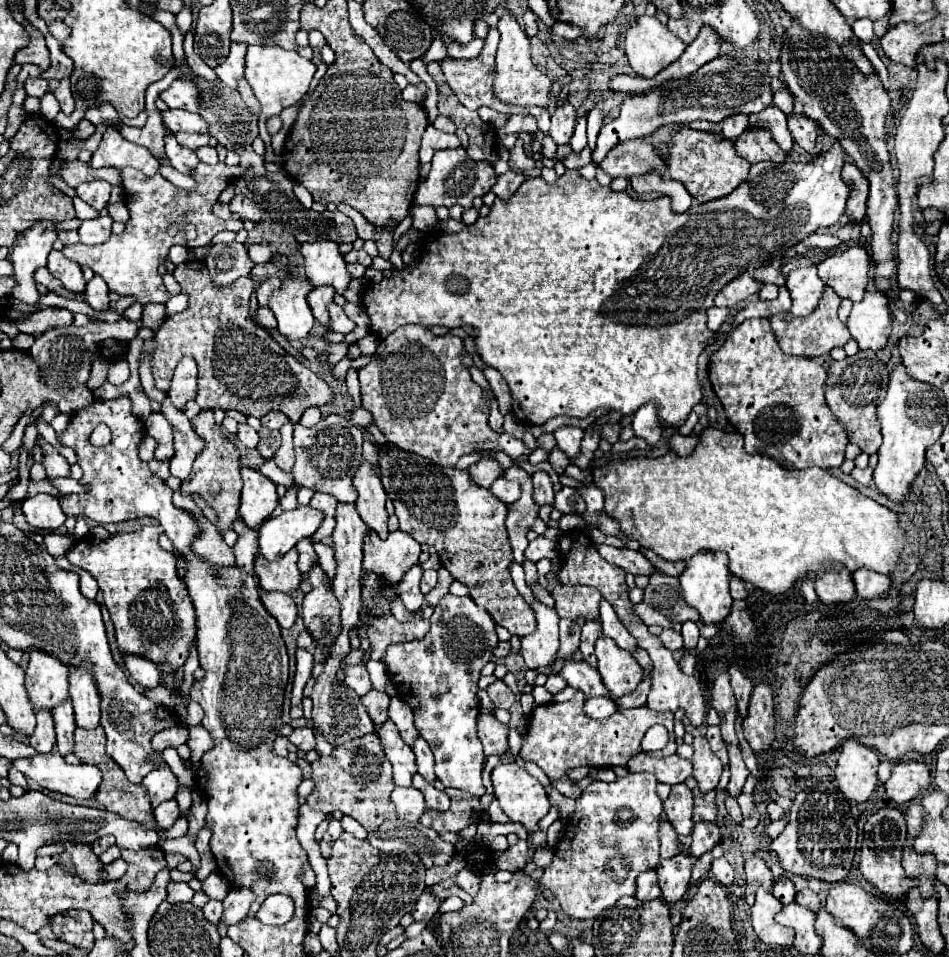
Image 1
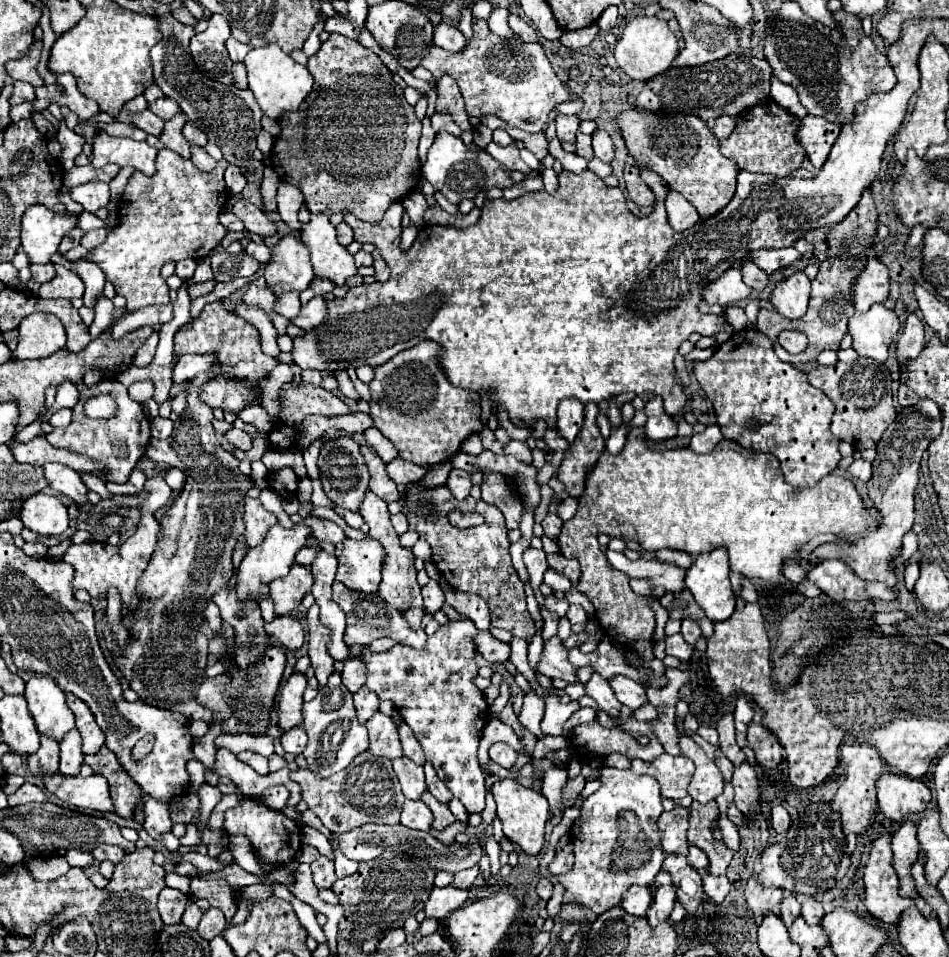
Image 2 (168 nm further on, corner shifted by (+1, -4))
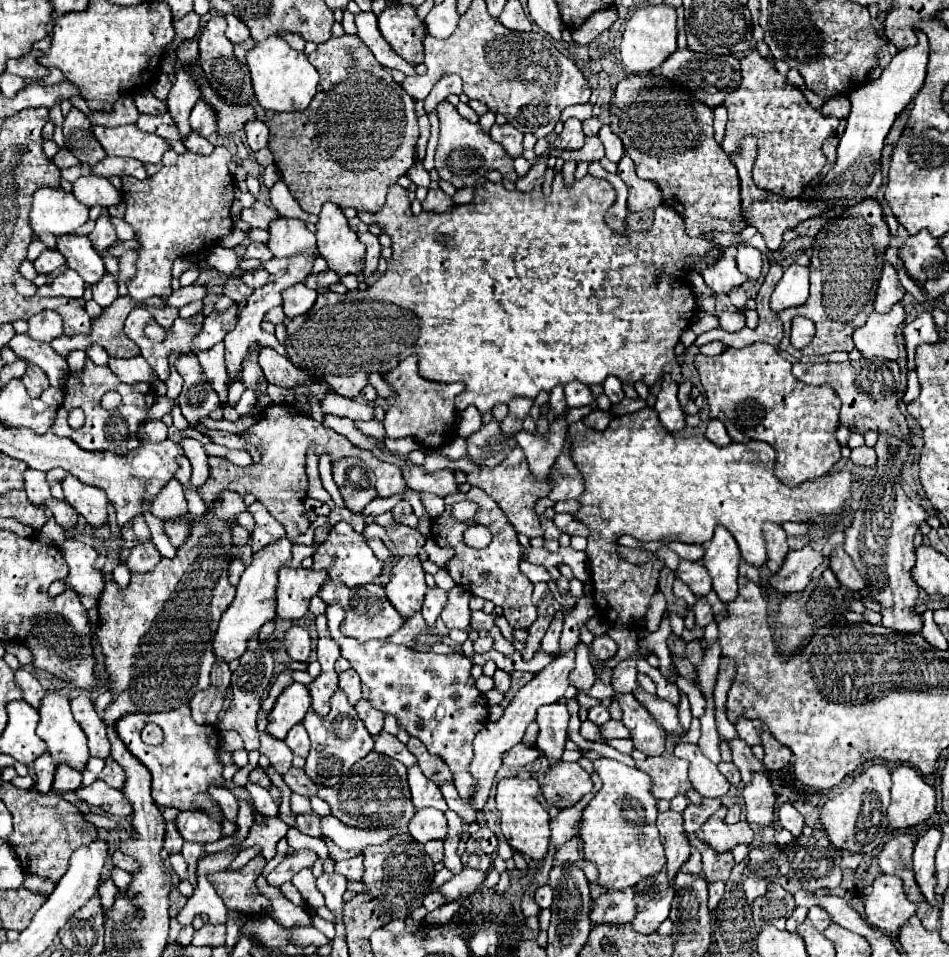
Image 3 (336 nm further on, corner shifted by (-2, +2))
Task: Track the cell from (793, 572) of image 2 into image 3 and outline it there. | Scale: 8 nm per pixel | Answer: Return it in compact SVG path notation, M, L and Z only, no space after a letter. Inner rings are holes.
M766 522L764 524L764 540L766 540L766 548L768 548L768 560L774 560L780 566L790 550L786 544L786 532L782 530L780 524Z

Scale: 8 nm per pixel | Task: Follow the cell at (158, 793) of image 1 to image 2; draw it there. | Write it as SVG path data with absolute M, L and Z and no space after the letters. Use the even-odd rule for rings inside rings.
M147 798L143 814L145 814L143 828L155 840L159 840L163 832L169 832L173 828L167 802L157 802L157 798Z

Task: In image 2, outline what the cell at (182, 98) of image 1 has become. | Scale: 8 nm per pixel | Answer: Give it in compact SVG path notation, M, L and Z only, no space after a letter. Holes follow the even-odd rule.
M163 96L163 98L159 98L157 102L149 104L149 110L153 110L157 116L161 116L161 118L165 118L165 120L169 120L169 118L173 118L175 114L181 112L181 108L177 106L177 102L173 102L173 100L167 98L167 96Z

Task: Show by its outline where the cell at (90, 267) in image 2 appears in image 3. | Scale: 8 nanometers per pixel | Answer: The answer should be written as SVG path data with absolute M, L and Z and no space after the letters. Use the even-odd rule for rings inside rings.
M78 234L58 236L56 248L66 258L68 266L76 270L86 284L94 284L106 274L104 262L98 256L98 252L92 248L88 236L78 236Z

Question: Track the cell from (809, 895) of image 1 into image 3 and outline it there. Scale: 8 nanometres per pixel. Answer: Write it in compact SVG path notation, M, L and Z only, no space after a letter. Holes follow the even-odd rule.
M812 906L812 908L808 910L808 922L810 922L816 930L824 932L824 930L830 926L830 916L828 916L828 912L824 912L822 908Z

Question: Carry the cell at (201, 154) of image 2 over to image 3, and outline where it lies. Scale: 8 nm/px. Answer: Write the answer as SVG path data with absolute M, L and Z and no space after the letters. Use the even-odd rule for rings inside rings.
M190 132L184 140L184 146L186 146L186 150L190 150L190 152L194 152L194 154L204 154L204 156L208 156L212 150L214 150L214 146L204 138L204 136L200 136L198 132Z

